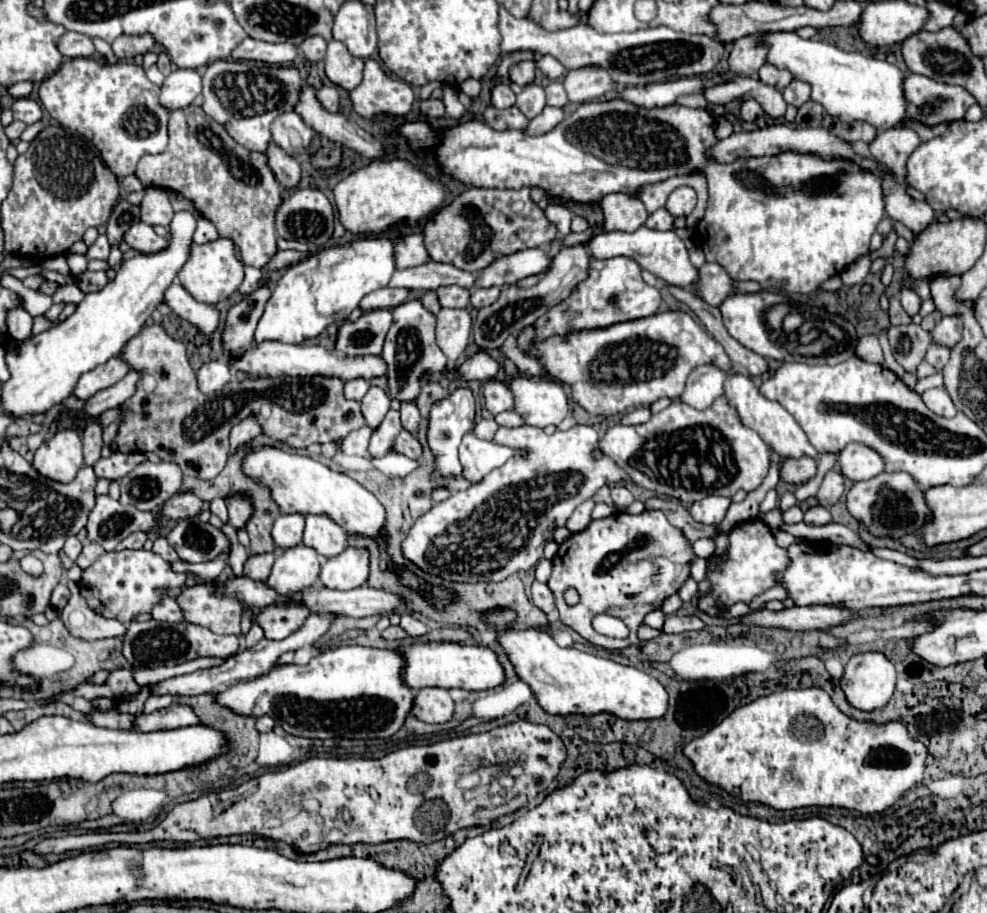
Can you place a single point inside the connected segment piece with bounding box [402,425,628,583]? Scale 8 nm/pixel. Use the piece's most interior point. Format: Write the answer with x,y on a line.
500,526

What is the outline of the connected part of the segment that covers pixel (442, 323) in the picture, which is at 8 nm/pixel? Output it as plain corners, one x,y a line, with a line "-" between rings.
442,309
436,323
436,341
448,361
456,361
470,339
472,317
466,309

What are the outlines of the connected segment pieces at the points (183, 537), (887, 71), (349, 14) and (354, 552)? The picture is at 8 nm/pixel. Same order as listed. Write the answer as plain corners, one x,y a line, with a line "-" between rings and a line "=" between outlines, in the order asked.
198,517
178,521
168,533
168,541
180,559
188,563
212,561
218,555
230,553
228,537
210,523
202,523
=
768,31
762,33
760,39
762,45
768,45
768,55
766,61
778,69
788,69
798,81
804,81
812,87
810,99
820,103
826,113
838,117
844,123
850,121
868,121
870,125
874,125
878,131
890,129
890,127
898,127
900,121
906,119
906,99
902,95
902,71
888,63
888,61
880,61
874,57
864,57
862,53
846,53
834,45
822,43
822,41
814,41
814,39
802,39
798,37
794,31
=
346,1
334,19
334,39
342,41
354,57
372,57
378,49
374,9
358,1
=
348,547
342,555
328,559
322,565
320,581
328,589
346,591
364,585
368,579
368,551

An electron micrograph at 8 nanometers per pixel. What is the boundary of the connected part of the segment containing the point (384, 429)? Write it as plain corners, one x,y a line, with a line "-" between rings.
390,409
384,417
384,421
378,425
378,429
374,429
372,439
370,439
370,447
368,453
372,457
384,457
388,453
392,453
394,449
394,441
398,437
398,433
402,431
402,423
400,423
400,411

